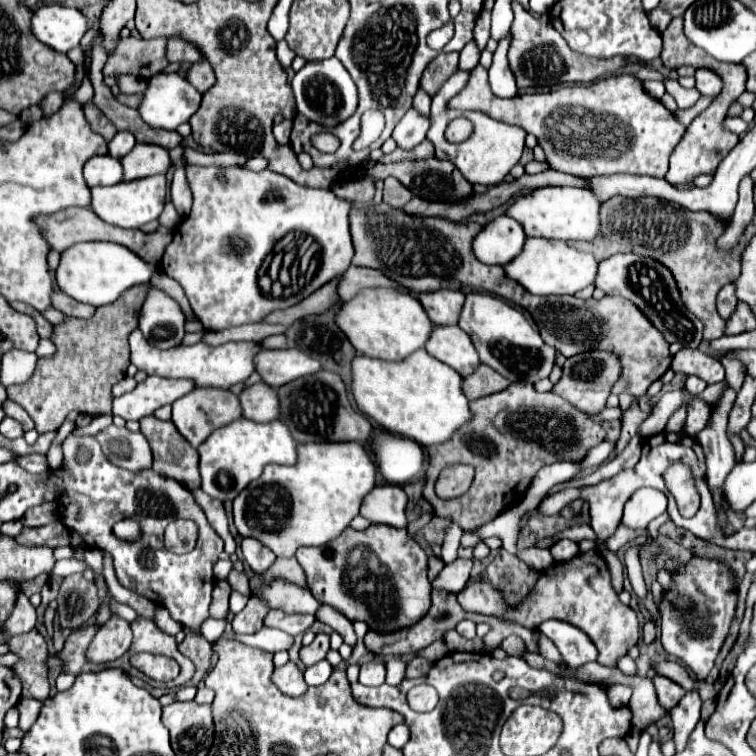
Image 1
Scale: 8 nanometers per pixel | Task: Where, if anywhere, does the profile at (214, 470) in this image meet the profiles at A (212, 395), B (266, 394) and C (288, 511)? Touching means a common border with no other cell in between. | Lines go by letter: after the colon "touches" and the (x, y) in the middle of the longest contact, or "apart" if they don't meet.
A: touches (217, 429)
B: touches (257, 421)
C: touches (272, 463)

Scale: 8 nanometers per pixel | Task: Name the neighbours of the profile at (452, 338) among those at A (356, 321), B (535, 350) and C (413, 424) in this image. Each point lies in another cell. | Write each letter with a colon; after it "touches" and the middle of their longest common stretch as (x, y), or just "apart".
A: touches (428, 336)
B: touches (472, 342)
C: touches (442, 362)

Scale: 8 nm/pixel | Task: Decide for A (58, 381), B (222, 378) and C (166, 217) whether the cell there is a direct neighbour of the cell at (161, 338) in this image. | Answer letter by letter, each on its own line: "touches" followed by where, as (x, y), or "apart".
A: touches (141, 305)
B: touches (155, 345)
C: apart

